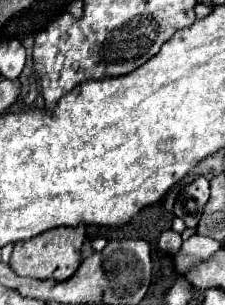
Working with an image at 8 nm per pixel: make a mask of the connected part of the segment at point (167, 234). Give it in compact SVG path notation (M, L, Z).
M164 231L160 235L160 249L162 251L176 255L180 251L180 245L182 245L182 237L176 231Z

